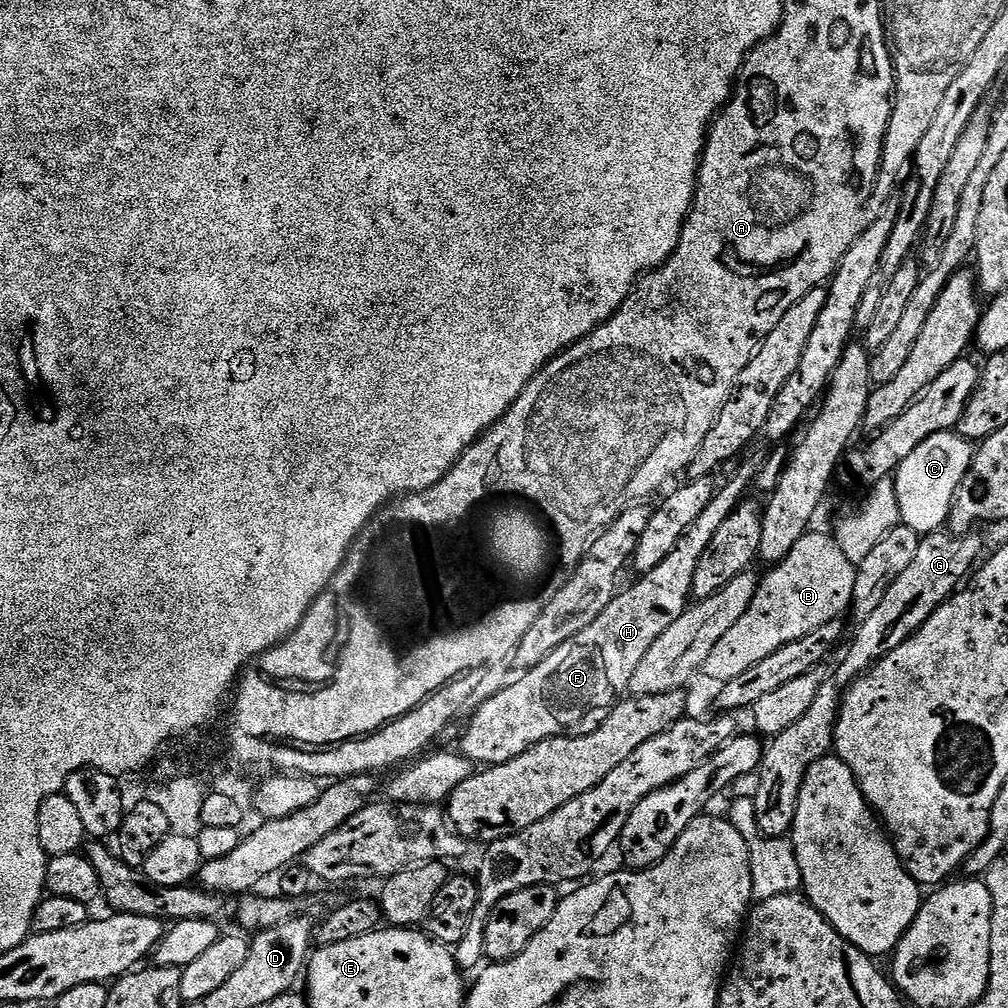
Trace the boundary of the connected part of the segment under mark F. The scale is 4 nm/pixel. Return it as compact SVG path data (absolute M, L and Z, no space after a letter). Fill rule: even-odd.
M592 624L586 626L582 634L574 634L570 642L562 642L558 650L549 654L546 662L523 673L519 677L521 680L516 680L509 688L494 693L473 714L472 721L458 745L462 755L476 766L491 766L510 762L510 758L518 758L518 754L530 750L543 740L552 740L555 736L585 736L598 730L598 726L602 726L602 722L612 711L618 693L612 680L608 680L608 664L604 664L604 656L600 656L600 648L592 644L592 636L588 636L588 632L592 632Z

